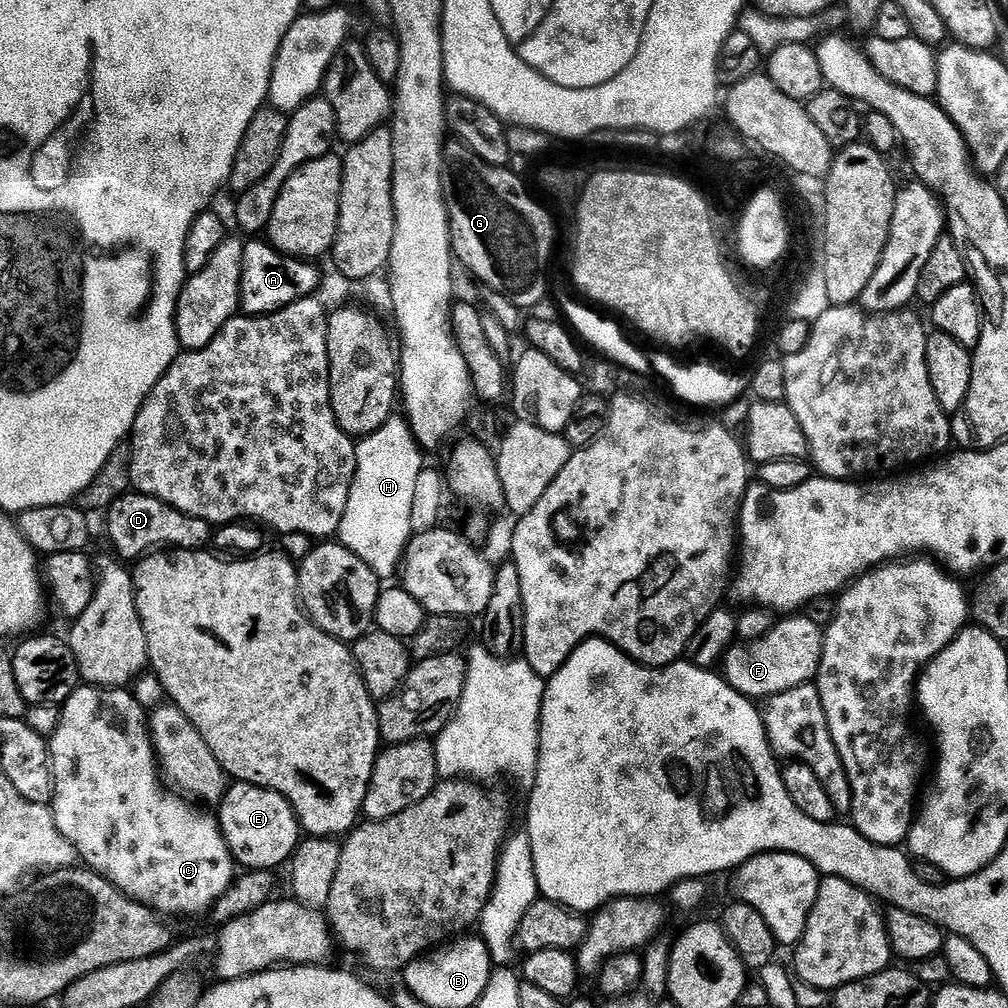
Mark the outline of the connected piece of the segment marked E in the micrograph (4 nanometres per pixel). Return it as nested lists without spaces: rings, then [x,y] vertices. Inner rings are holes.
[[[233,783],[225,791],[224,799],[218,805],[218,819],[233,860],[244,870],[276,870],[279,864],[287,865],[302,839],[300,819],[296,817],[290,801],[282,794],[262,786]]]

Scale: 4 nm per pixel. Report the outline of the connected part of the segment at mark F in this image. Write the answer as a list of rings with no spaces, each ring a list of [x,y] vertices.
[[[792,614],[773,623],[771,630],[753,644],[728,649],[722,661],[722,675],[728,685],[749,698],[777,696],[815,681],[820,671],[825,629],[808,620],[807,615]]]

